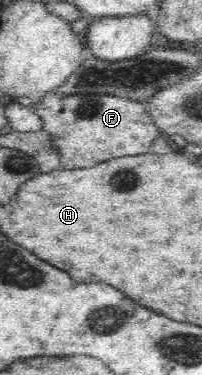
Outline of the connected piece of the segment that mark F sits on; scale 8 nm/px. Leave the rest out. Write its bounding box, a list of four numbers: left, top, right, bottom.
[30,91,161,168]

